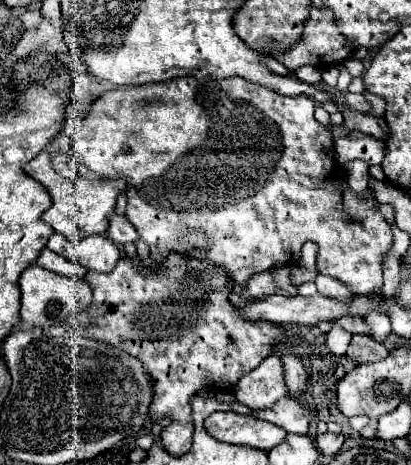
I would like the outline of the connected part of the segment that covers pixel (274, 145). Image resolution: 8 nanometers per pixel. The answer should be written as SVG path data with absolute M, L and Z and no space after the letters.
M178 77L168 83L156 83L156 85L140 85L140 87L122 87L114 91L106 91L100 95L88 113L88 117L80 123L80 127L70 137L72 151L70 161L86 165L90 171L102 177L122 177L128 183L128 207L126 217L138 231L140 239L150 247L150 259L160 265L166 261L170 253L176 253L178 249L192 249L186 243L178 241L186 229L200 229L210 237L210 247L206 249L210 261L220 267L224 273L230 275L238 285L244 285L250 275L262 273L272 269L276 263L282 265L294 265L294 261L300 259L300 249L306 241L314 241L318 245L318 271L322 275L330 275L346 283L354 293L376 293L382 289L382 257L392 245L392 229L386 223L386 219L376 211L374 195L368 191L366 201L358 199L354 193L350 193L346 185L346 177L340 171L340 175L334 175L336 171L336 157L334 157L334 141L330 137L330 131L314 119L314 107L316 103L306 95L286 97L280 95L264 85L246 81L244 77L226 77L226 79L196 79L196 77Z

